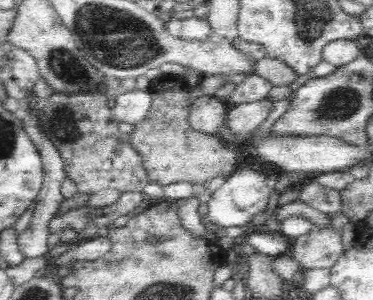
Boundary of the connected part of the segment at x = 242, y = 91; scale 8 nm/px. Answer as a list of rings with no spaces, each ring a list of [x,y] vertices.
[[[251,73],[235,86],[227,99],[221,99],[221,101],[224,101],[225,110],[229,112],[233,107],[266,99],[271,88],[272,85],[265,78]]]

